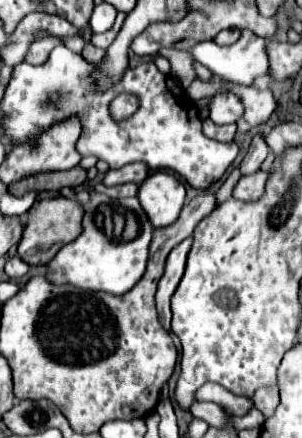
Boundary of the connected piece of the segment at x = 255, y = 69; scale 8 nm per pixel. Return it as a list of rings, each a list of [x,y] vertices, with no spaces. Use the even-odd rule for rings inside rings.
[[[241,31],[239,41],[235,41],[233,45],[221,47],[215,41],[203,41],[191,49],[191,55],[193,55],[193,59],[207,65],[215,77],[223,77],[225,81],[237,83],[237,85],[253,85],[253,81],[259,75],[265,75],[269,69],[269,57],[267,57],[265,47],[267,45],[265,45],[263,37],[257,37],[253,31]]]

